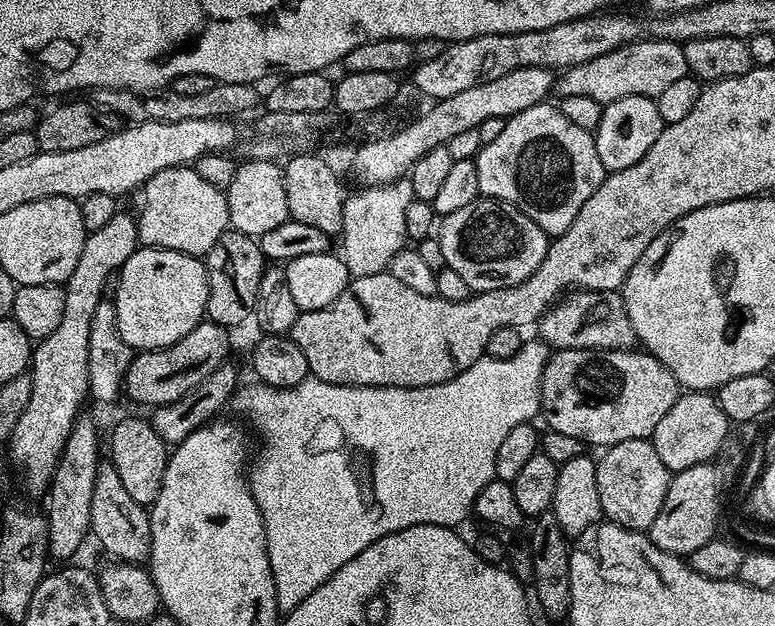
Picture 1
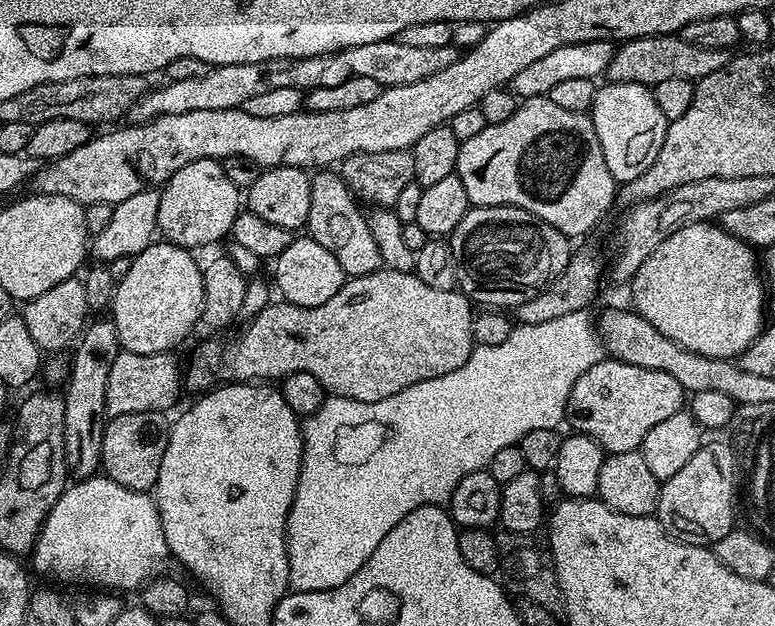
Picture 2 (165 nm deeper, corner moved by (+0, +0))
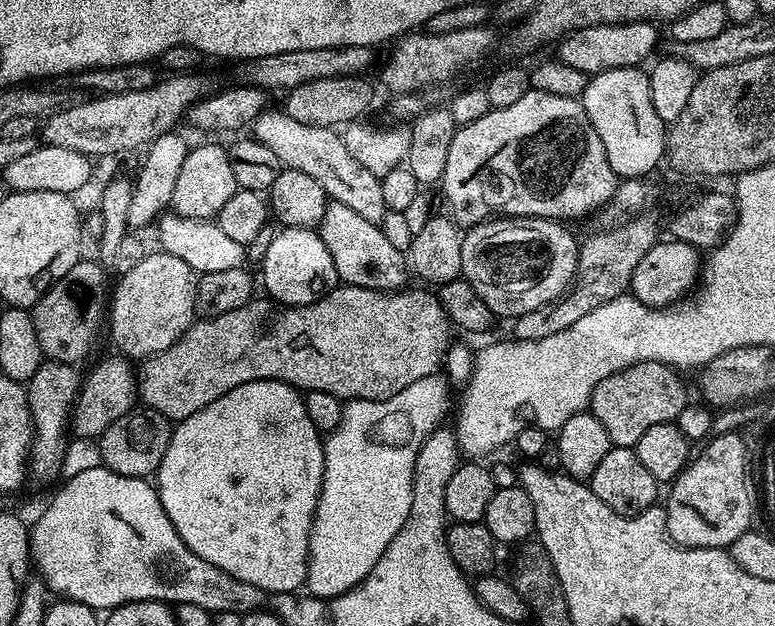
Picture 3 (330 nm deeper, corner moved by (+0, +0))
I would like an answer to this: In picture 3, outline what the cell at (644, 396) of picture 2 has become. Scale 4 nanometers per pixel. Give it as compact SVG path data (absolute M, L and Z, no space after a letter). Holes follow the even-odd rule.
M647 360L624 368L621 372L610 374L598 384L592 395L590 411L610 434L617 448L632 448L650 430L650 426L670 424L676 421L678 414L690 403L690 396L680 381L681 373L668 364Z

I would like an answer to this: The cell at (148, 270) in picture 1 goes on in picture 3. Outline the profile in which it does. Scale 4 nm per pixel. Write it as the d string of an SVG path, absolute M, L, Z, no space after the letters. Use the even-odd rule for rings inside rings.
M152 250L134 270L123 273L115 281L110 296L112 340L125 357L147 358L174 346L178 338L197 319L196 280L190 266L182 258L163 250Z

